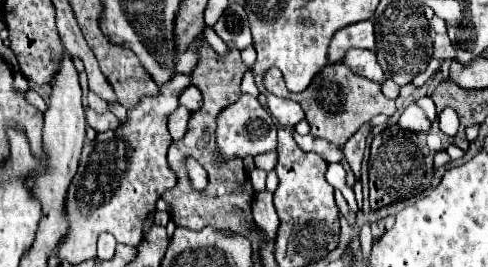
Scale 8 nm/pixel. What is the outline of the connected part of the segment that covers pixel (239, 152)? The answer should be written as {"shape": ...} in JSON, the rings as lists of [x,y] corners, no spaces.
{"shape":[[[243,93],[235,103],[227,105],[217,115],[215,143],[217,143],[217,163],[235,157],[247,157],[247,155],[255,157],[259,153],[269,153],[277,147],[277,125],[255,97]]]}

